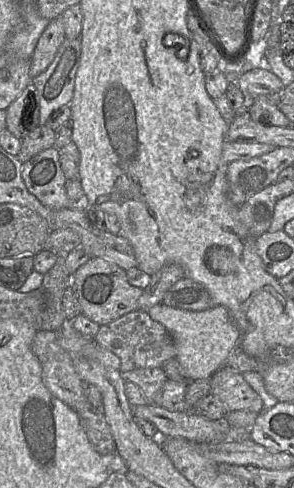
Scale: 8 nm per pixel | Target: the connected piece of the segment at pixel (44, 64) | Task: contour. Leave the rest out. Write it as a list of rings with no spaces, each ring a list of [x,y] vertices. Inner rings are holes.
[[[61,16],[51,19],[42,32],[32,54],[29,68],[31,78],[47,69],[64,39],[65,33]]]

